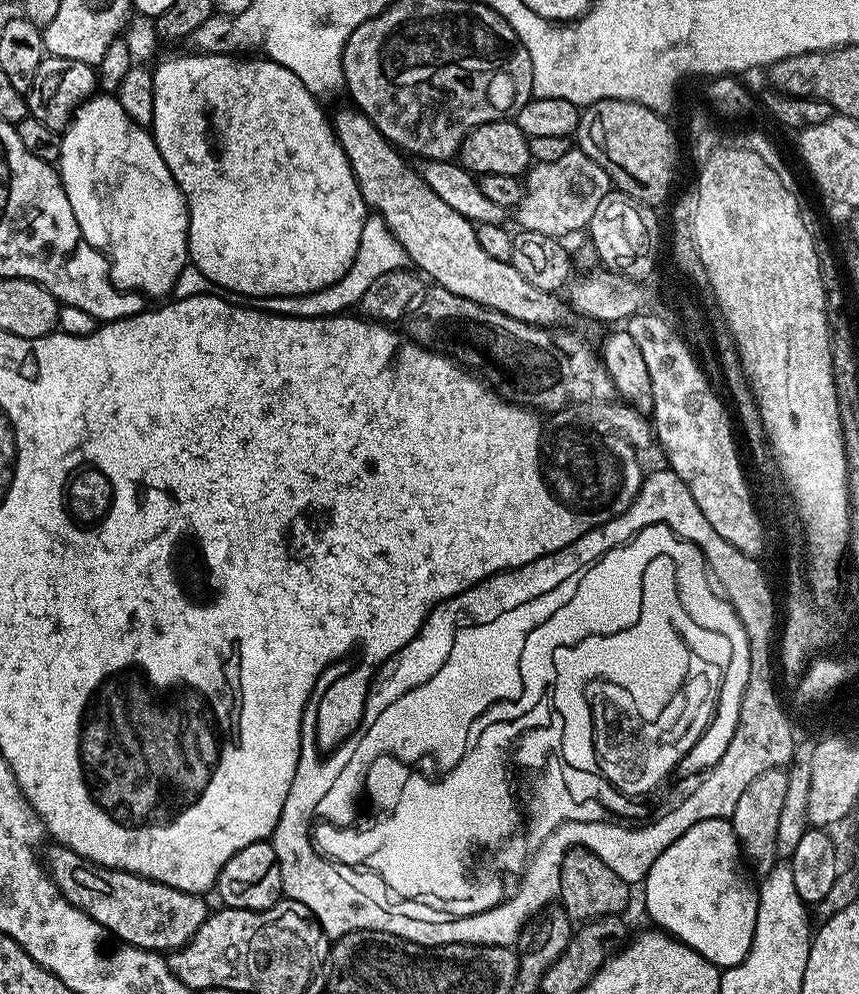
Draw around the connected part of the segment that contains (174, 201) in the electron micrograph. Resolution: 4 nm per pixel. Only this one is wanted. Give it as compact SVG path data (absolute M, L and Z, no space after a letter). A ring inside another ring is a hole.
M94 94L76 109L71 124L62 133L62 154L58 161L58 171L62 186L66 190L66 198L70 198L70 210L74 210L74 218L78 222L80 235L86 242L90 242L90 246L94 246L104 255L112 285L125 294L138 292L145 298L166 295L179 282L184 267L189 267L190 264L188 258L188 203L185 202L182 190L176 184L176 179L170 174L151 131L145 125L134 122L134 118L130 118L130 114L126 114L126 110L122 110L120 101L116 99L115 95Z

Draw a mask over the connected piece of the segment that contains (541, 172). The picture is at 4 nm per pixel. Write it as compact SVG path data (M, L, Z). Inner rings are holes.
M573 150L562 154L558 162L533 163L526 173L526 179L523 181L524 197L514 209L516 220L520 223L519 227L526 232L537 232L557 238L565 238L571 232L587 229L589 222L594 218L594 210L598 210L598 202L606 198L606 194L613 187L612 179L590 158L587 154L579 150Z

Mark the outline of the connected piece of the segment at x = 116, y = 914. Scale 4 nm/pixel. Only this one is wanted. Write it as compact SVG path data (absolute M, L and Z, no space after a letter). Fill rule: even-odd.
M59 842L50 846L52 847L42 852L42 863L48 877L55 882L60 893L74 907L85 912L90 918L94 918L98 926L102 926L108 931L109 936L119 940L122 944L133 944L135 948L144 948L147 952L171 954L182 945L188 944L190 938L194 938L194 934L198 934L201 926L208 921L210 907L208 908L203 895L174 890L174 886L147 880L144 876L133 872L123 872L117 868L107 868L96 864L93 860L87 860L85 856L80 856Z

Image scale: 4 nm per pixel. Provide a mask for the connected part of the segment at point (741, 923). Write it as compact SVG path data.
M706 818L702 822L694 822L694 826L690 826L682 838L670 842L670 846L662 850L654 866L650 866L647 878L642 881L644 908L659 931L681 940L721 970L736 967L751 948L758 913L757 885L748 877L747 871L749 869L742 859L740 843L732 829L731 819Z

